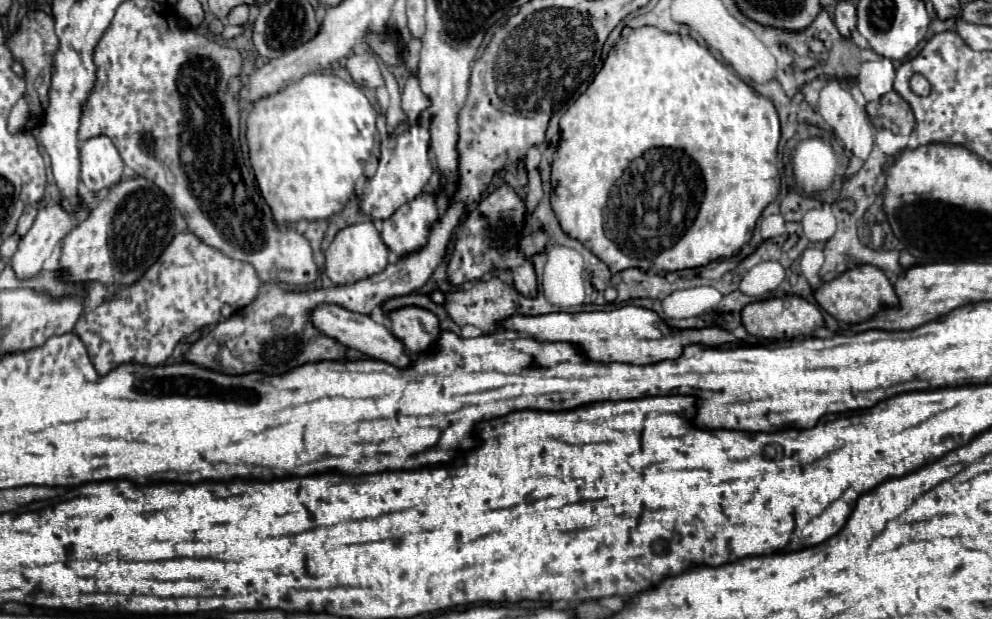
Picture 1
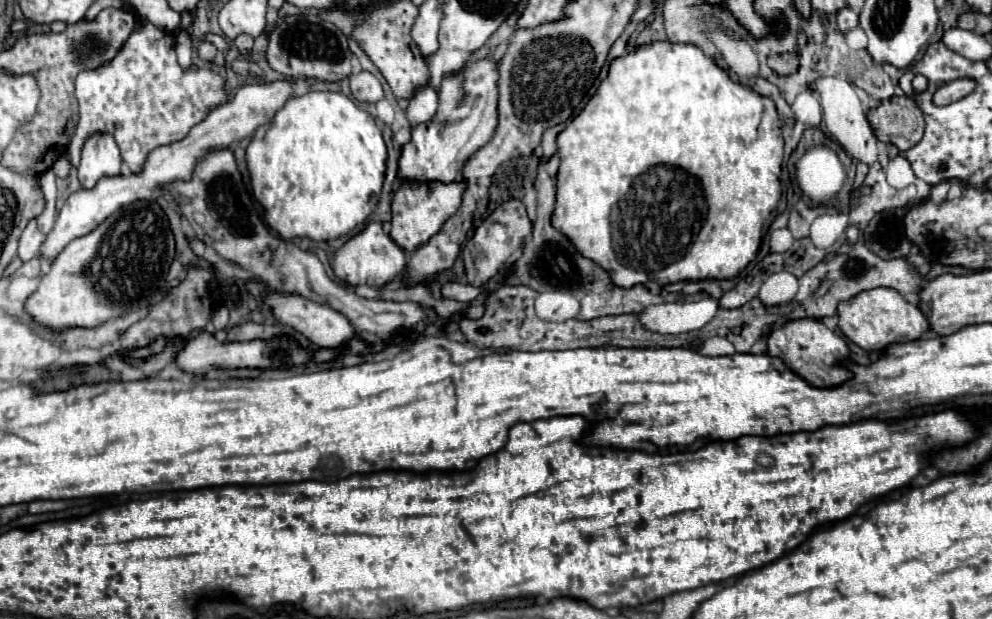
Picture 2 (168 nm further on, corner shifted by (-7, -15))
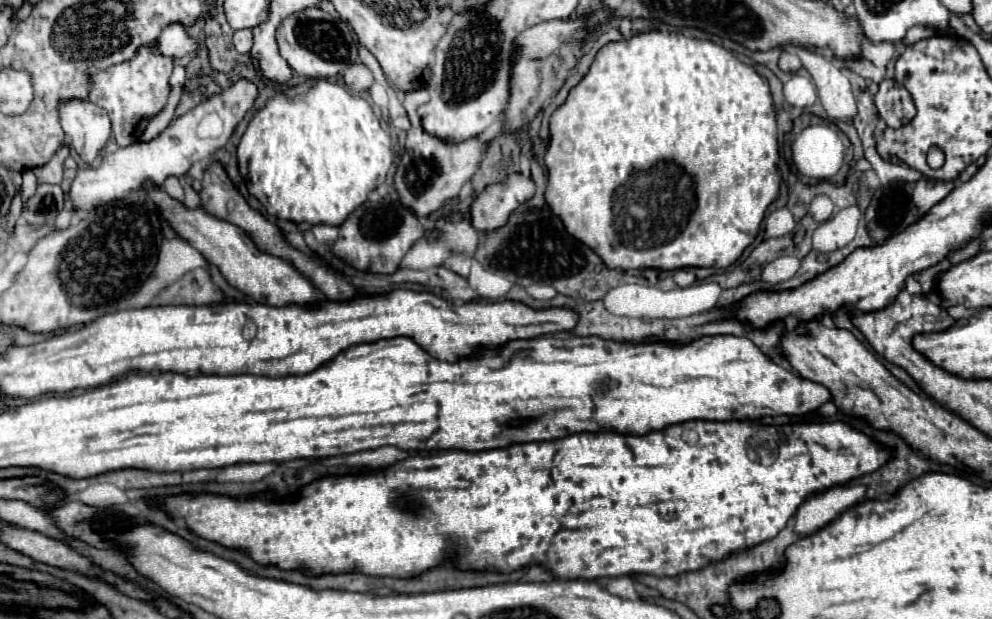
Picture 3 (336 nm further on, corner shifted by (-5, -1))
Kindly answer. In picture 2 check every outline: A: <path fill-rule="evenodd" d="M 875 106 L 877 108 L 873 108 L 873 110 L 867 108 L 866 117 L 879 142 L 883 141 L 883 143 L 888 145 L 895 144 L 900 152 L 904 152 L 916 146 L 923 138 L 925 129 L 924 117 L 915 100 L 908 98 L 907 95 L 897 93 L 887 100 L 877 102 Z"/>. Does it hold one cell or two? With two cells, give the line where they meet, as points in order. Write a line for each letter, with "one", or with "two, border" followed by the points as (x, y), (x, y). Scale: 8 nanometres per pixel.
A: one

